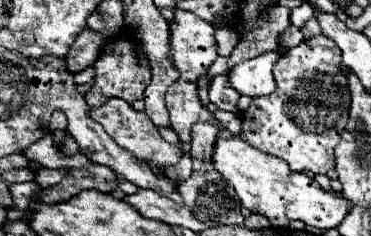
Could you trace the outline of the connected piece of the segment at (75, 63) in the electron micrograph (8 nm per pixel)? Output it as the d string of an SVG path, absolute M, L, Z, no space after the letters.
M83 29L83 33L75 39L71 45L65 61L67 61L67 71L69 73L79 73L87 69L89 65L95 63L95 57L99 57L99 51L105 43L105 37L97 31Z

